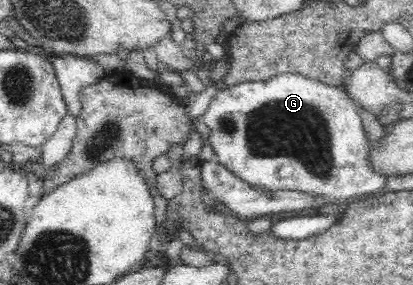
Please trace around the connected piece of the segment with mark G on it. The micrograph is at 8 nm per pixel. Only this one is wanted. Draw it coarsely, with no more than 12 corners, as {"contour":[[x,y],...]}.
{"contour":[[298,74],[219,91],[215,159],[334,209],[385,186],[345,89]]}

